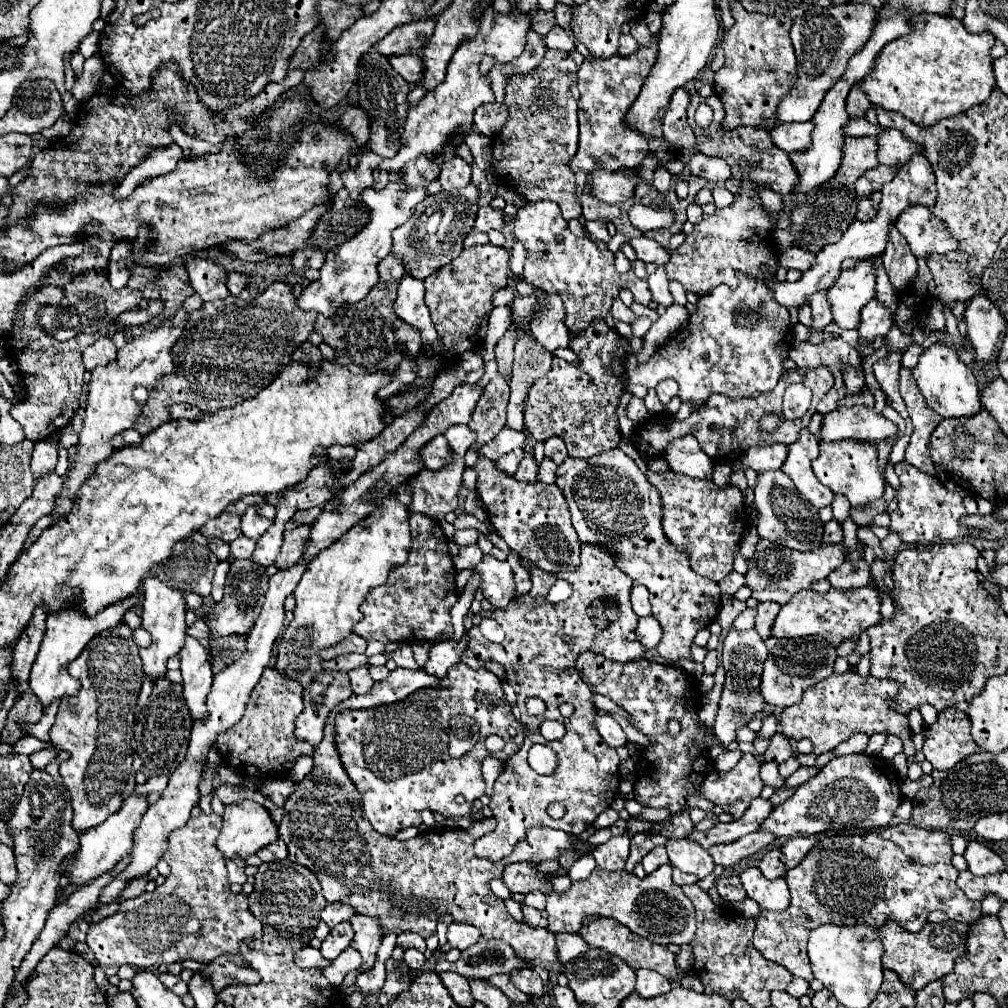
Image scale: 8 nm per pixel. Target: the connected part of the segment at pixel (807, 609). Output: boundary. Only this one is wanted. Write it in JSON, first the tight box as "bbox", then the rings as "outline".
{"bbox":[771,586,881,646],"outline":[[[865,586],[853,592],[837,592],[829,590],[825,594],[813,592],[813,590],[801,590],[793,594],[793,600],[781,606],[779,616],[775,618],[775,624],[771,628],[771,636],[775,638],[801,638],[801,636],[823,636],[831,640],[833,646],[841,644],[847,638],[859,638],[863,628],[869,628],[881,620],[879,612],[879,594],[875,588]]]}

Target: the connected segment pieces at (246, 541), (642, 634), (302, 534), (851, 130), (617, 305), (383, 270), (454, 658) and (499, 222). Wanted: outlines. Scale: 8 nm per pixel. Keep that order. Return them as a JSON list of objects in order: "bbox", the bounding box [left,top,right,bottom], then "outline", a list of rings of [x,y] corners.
[{"bbox":[231,536,257,558],"outline":[[[239,536],[237,540],[231,542],[231,556],[233,558],[251,558],[257,542],[247,536]]]},{"bbox":[637,616,663,648],"outline":[[[647,616],[647,618],[639,618],[639,626],[637,626],[637,640],[647,646],[647,648],[657,648],[657,644],[661,642],[663,630],[661,624],[657,622],[657,618]]]},{"bbox":[275,526,311,568],"outline":[[[301,526],[295,528],[291,532],[285,532],[285,542],[281,546],[281,554],[275,560],[277,568],[289,568],[291,564],[295,564],[297,560],[301,560],[301,554],[305,550],[305,546],[309,544],[309,534],[311,534],[311,526]]]},{"bbox":[843,118,883,136],"outline":[[[851,118],[845,128],[843,128],[843,136],[879,136],[883,132],[881,124],[871,124],[865,118]]]},{"bbox":[611,297,637,324],"outline":[[[617,297],[612,302],[611,316],[613,316],[613,320],[623,320],[623,322],[627,322],[627,324],[633,324],[633,320],[637,318],[637,316],[633,314],[633,310],[627,308]]]},{"bbox":[377,254,405,282],"outline":[[[389,254],[387,258],[383,258],[377,266],[381,278],[385,282],[391,282],[391,280],[401,280],[401,276],[405,274],[405,268],[403,268],[403,260],[397,258],[395,254]]]},{"bbox":[423,638,467,678],"outline":[[[465,638],[461,642],[445,640],[445,642],[439,642],[439,644],[433,644],[423,670],[429,672],[435,678],[445,678],[447,672],[461,660],[461,654],[465,652],[465,650],[459,650],[459,646],[461,648],[467,646]]]},{"bbox":[475,204,503,232],"outline":[[[491,204],[481,206],[477,212],[477,220],[475,220],[475,228],[481,232],[489,232],[491,228],[501,228],[503,226],[503,210],[493,208]]]}]

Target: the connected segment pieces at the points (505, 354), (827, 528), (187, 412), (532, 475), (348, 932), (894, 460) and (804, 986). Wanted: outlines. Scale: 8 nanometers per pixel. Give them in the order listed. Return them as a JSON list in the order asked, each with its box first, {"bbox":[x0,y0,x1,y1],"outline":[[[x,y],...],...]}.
[{"bbox":[495,330,517,376],"outline":[[[513,330],[505,332],[505,336],[499,340],[495,348],[495,360],[499,366],[499,372],[505,376],[511,376],[511,364],[513,364],[513,346],[517,342],[517,336]]]},{"bbox":[823,518,843,544],"outline":[[[835,518],[823,524],[823,542],[825,544],[841,544],[843,542],[843,530]]]},{"bbox":[171,406,201,420],"outline":[[[171,406],[171,418],[179,420],[179,418],[187,418],[187,420],[197,420],[201,416],[201,410],[193,410],[191,406]]]},{"bbox":[515,450,537,482],"outline":[[[527,450],[523,452],[523,460],[515,472],[515,478],[517,480],[525,480],[525,482],[533,482],[537,480],[537,462],[535,462],[535,456],[533,456],[533,450]]]},{"bbox":[321,922,353,960],"outline":[[[341,922],[341,924],[337,924],[337,926],[329,932],[329,936],[323,940],[323,944],[321,944],[321,954],[323,954],[325,958],[333,960],[333,958],[339,956],[339,952],[343,952],[343,950],[351,944],[351,940],[353,940],[351,922]]]},{"bbox":[889,434,909,466],"outline":[[[905,434],[903,438],[899,438],[899,440],[895,442],[895,446],[893,446],[893,450],[891,450],[891,456],[889,456],[891,466],[903,462],[903,456],[905,456],[905,448],[907,448],[907,444],[909,444],[909,434]]]},{"bbox":[787,978,809,998],"outline":[[[793,978],[789,982],[789,986],[787,986],[787,992],[791,996],[795,996],[795,998],[801,998],[803,994],[807,994],[807,990],[809,990],[809,982],[807,980],[801,980],[801,978]]]}]

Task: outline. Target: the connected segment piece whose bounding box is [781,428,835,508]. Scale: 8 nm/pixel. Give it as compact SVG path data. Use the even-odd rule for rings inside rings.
M803 428L799 432L799 438L787 446L787 460L781 466L781 470L791 476L795 488L815 508L823 508L833 502L835 494L829 488L825 488L825 484L821 484L811 470L811 460L817 456L819 456L819 442L807 428Z

